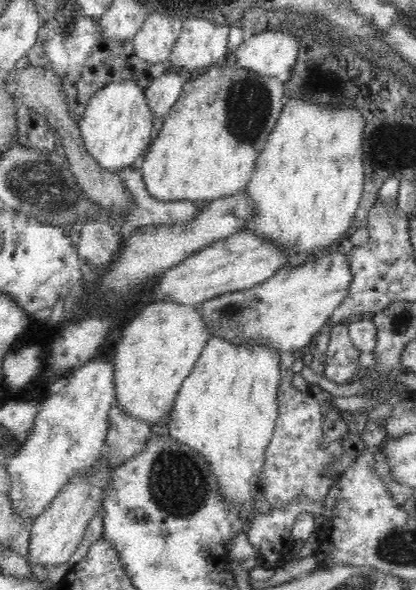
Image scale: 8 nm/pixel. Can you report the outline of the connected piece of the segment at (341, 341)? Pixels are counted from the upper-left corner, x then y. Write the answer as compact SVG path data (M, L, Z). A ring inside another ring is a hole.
M345 319L331 330L323 376L335 384L351 384L369 376L369 368L365 369L361 364L362 352L355 347L349 336L351 320Z

